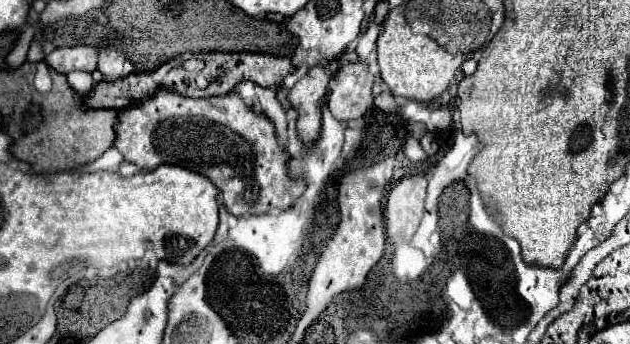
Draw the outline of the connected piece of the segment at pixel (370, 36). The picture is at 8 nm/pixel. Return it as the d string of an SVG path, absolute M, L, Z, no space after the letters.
M373 21L367 23L365 31L359 35L359 41L357 41L357 53L359 53L359 59L365 59L373 49L375 49L375 41L377 41L377 35L379 35L379 29Z

